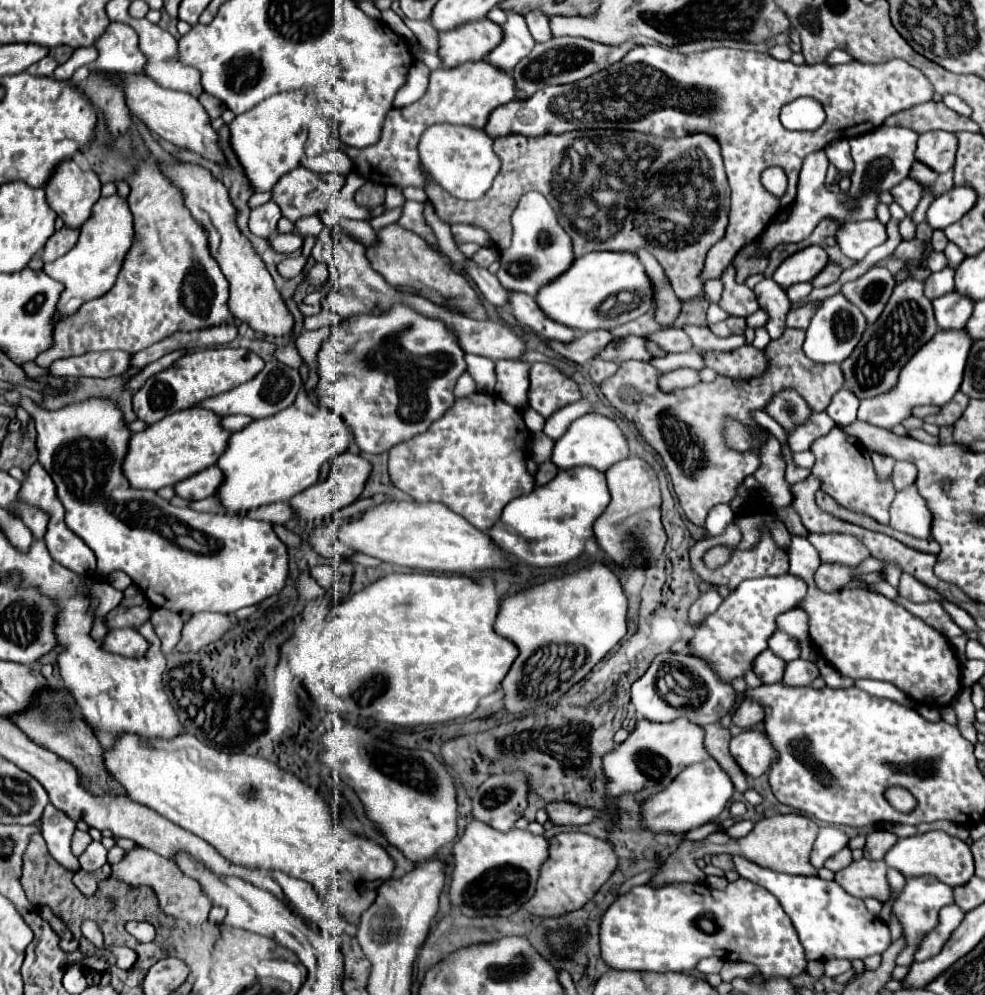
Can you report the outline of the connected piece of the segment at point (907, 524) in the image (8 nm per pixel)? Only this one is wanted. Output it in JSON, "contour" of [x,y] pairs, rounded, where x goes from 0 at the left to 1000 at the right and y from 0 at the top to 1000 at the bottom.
{"contour":[[[930,489],[912,493],[904,508],[904,528],[928,540],[944,540],[944,514]]]}

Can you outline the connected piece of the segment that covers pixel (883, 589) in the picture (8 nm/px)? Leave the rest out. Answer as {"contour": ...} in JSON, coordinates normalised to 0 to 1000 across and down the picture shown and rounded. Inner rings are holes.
{"contour":[[[896,584],[891,587],[882,587],[879,592],[885,595],[894,596],[904,602],[909,602],[912,600],[911,592],[905,589],[901,584]]]}

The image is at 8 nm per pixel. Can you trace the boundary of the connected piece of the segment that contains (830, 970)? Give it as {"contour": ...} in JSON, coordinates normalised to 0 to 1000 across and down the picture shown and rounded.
{"contour":[[[847,964],[847,966],[839,966],[837,972],[839,972],[839,980],[841,982],[849,982],[849,980],[853,980],[853,978],[857,978],[857,976],[863,974],[863,966]]]}

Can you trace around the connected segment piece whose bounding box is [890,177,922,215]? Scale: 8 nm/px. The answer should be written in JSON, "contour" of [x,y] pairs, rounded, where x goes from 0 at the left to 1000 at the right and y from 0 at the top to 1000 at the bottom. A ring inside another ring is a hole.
{"contour":[[[920,178],[920,180],[918,180],[916,184],[912,184],[904,194],[908,196],[908,202],[914,204],[914,206],[920,210],[920,214],[924,216],[924,214],[928,212],[928,208],[930,208],[934,200],[936,200],[936,186],[932,186],[932,182]]]}

